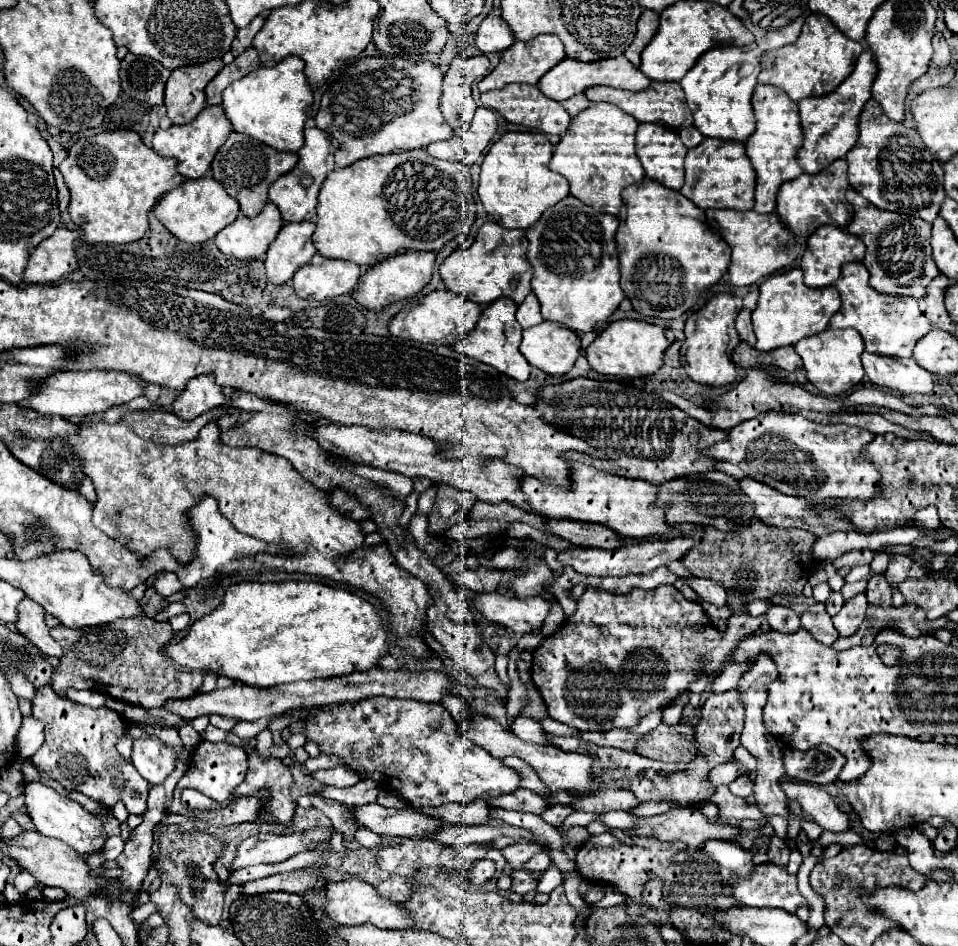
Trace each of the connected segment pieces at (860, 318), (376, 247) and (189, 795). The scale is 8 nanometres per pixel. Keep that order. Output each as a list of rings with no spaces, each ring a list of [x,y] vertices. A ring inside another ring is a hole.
[[[846,263],[834,287],[840,293],[842,307],[836,315],[832,315],[830,327],[856,329],[862,335],[868,353],[878,353],[888,357],[912,357],[912,349],[918,343],[918,339],[932,329],[928,319],[920,311],[916,299],[908,299],[908,297],[896,299],[872,291],[872,287],[868,285],[868,269],[862,263]]]
[[[424,149],[404,151],[400,155],[378,155],[362,159],[352,167],[334,169],[322,183],[318,195],[318,221],[314,245],[328,259],[352,261],[360,267],[372,267],[400,251],[440,251],[460,233],[470,231],[476,219],[476,203],[472,197],[470,169],[464,163],[438,161]]]
[[[184,789],[182,791],[182,803],[194,811],[194,809],[202,809],[202,811],[208,811],[208,809],[218,809],[218,807],[224,807],[222,803],[216,803],[212,799],[208,799],[206,795],[200,793],[196,789]]]

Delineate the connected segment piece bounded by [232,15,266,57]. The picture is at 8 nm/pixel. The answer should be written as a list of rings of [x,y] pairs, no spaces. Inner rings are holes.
[[[258,15],[256,19],[252,19],[252,23],[248,25],[248,27],[244,27],[244,29],[238,29],[238,33],[236,33],[236,39],[232,41],[232,55],[234,57],[238,57],[242,51],[246,51],[248,47],[252,47],[252,39],[254,39],[254,35],[262,29],[262,25],[264,25],[264,17],[262,15]]]

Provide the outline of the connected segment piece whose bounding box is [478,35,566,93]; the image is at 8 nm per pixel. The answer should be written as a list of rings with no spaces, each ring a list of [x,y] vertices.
[[[538,35],[536,39],[532,39],[528,43],[516,41],[512,47],[508,47],[502,53],[500,63],[478,83],[478,89],[484,93],[484,91],[492,91],[492,89],[502,89],[502,87],[506,87],[510,83],[530,83],[530,85],[536,85],[540,81],[540,77],[546,71],[550,71],[554,65],[558,65],[564,57],[566,57],[564,45],[554,35]]]

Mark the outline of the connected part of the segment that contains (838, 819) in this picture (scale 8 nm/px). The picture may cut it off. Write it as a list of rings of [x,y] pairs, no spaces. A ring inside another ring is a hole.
[[[784,781],[780,783],[784,793],[790,799],[796,799],[802,809],[812,815],[812,819],[822,825],[828,831],[848,831],[850,821],[844,811],[838,809],[834,799],[820,787],[814,787],[810,783],[796,783],[796,781]]]

